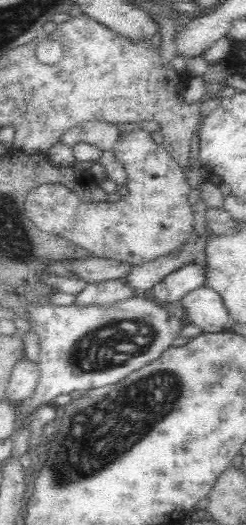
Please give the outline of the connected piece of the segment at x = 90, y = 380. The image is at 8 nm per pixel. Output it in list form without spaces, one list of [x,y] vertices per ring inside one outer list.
[[[145,293],[134,295],[110,305],[66,305],[58,307],[55,304],[36,304],[28,307],[28,323],[31,329],[39,337],[39,360],[37,361],[40,371],[40,379],[36,385],[36,391],[17,405],[18,424],[32,430],[31,415],[38,407],[53,403],[58,395],[88,390],[118,383],[130,373],[144,367],[153,359],[158,359],[173,340],[182,335],[181,329],[186,327],[182,320],[171,317],[166,311],[166,303],[158,303],[151,294]]]

